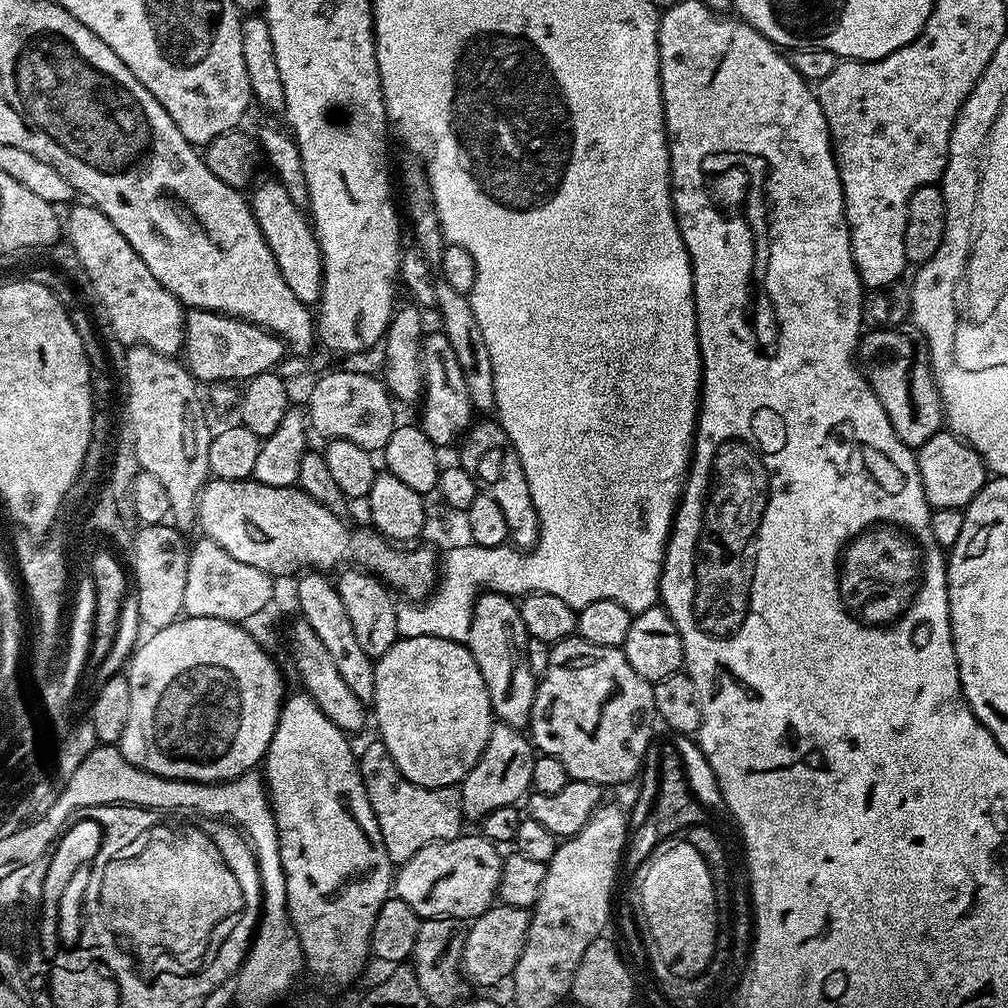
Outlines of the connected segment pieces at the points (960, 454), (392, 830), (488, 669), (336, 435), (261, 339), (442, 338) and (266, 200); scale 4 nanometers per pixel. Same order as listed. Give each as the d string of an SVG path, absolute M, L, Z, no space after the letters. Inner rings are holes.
M947 430L935 432L922 447L915 449L915 454L918 474L922 478L922 490L933 509L967 508L990 476L984 467L984 459L959 436Z
M379 738L373 739L373 744L366 745L364 753L359 753L358 763L374 818L378 818L378 830L382 830L386 854L393 865L399 866L414 858L422 846L461 835L463 828L460 827L466 824L466 817L462 798L455 787L423 788L410 782L398 770L394 758L390 758Z
M487 590L476 597L467 646L474 662L478 662L478 670L482 670L482 682L486 682L486 690L490 694L493 717L511 728L521 730L529 727L538 683L528 661L529 639L522 622L520 605L513 597Z
M328 372L316 380L312 393L308 396L306 420L311 431L328 440L345 440L354 442L354 446L362 446L362 450L373 454L383 453L386 442L390 442L390 434L398 426L396 412L392 409L393 397L390 395L383 379L367 376L364 372Z
M191 309L184 317L182 360L197 381L213 386L221 382L247 382L253 376L271 372L285 359L286 345L280 337L234 316ZM277 363L277 364L276 364Z
M443 330L429 331L420 345L420 357L424 363L424 395L418 426L438 446L452 444L461 439L474 420L474 409L470 402L470 390L466 390L466 378L462 375L462 366L454 358L454 349L450 347L450 338Z
M275 178L264 180L254 188L251 189L250 207L262 230L262 236L274 254L274 262L278 262L282 278L286 278L286 286L290 286L298 302L309 306L319 305L324 285L324 263L305 209L292 201L290 194L286 194L286 190Z

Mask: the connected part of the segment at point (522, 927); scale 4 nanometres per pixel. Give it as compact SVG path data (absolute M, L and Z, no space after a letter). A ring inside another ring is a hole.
M502 903L487 908L481 916L475 917L466 928L462 952L463 971L469 977L472 975L480 984L507 981L516 968L516 957L524 949L524 939L528 937L529 919L529 909Z

